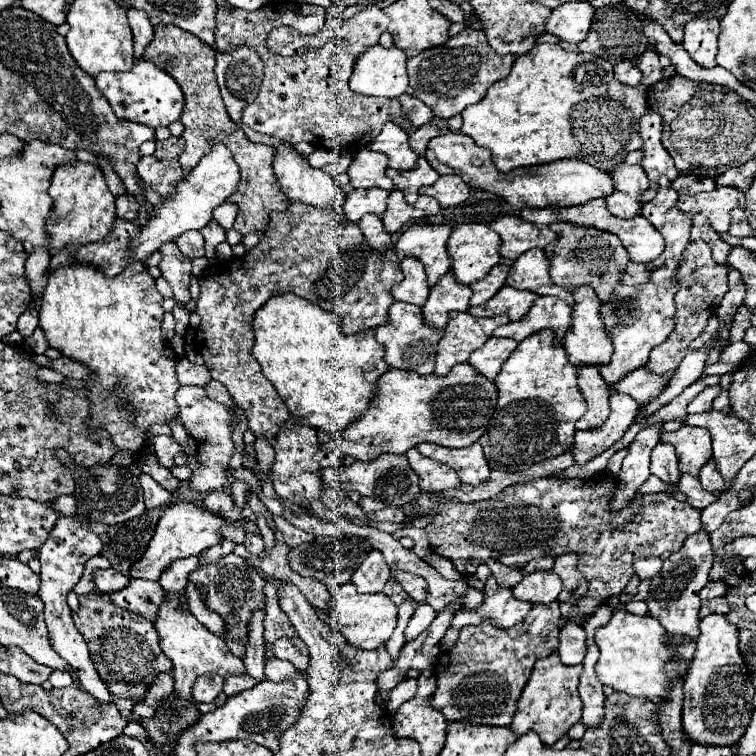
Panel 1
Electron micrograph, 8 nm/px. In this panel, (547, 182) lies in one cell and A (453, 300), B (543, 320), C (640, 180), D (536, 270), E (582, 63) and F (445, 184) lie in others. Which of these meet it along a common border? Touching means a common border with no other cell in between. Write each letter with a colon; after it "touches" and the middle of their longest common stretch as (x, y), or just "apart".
A: apart
B: apart
C: touches (614, 184)
D: apart
E: touches (530, 165)
F: touches (459, 175)

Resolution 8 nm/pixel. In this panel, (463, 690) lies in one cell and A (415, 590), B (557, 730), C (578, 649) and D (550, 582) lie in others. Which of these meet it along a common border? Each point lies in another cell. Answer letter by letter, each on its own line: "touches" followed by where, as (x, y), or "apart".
A: apart
B: touches (526, 683)
C: touches (558, 634)
D: touches (545, 603)

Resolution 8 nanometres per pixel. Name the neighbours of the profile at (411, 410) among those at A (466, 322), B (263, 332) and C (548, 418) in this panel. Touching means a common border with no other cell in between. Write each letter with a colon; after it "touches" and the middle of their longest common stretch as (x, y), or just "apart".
A: touches (449, 370)
B: touches (368, 404)
C: touches (494, 409)

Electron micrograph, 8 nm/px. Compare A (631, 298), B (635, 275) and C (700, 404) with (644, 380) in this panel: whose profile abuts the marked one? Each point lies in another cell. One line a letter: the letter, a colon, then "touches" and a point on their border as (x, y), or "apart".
A: touches (626, 374)
B: apart
C: apart

